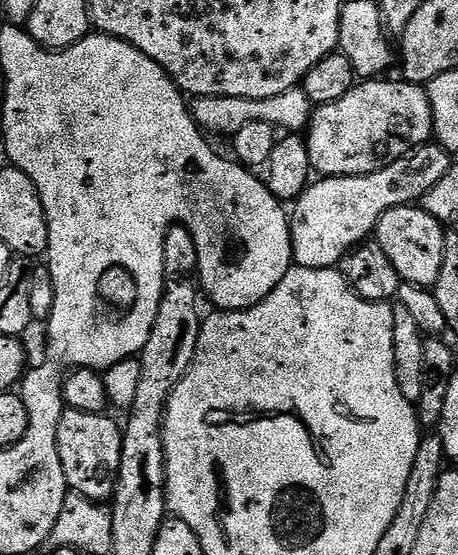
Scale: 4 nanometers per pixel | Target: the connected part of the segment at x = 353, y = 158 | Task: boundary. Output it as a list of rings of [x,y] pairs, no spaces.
[[[379,77],[355,82],[354,88],[348,93],[344,93],[344,97],[340,97],[340,101],[324,103],[313,108],[313,115],[310,116],[309,126],[304,131],[304,138],[311,168],[319,176],[376,173],[380,169],[392,165],[392,161],[404,157],[418,147],[427,146],[431,142],[434,122],[425,86],[390,78]]]

